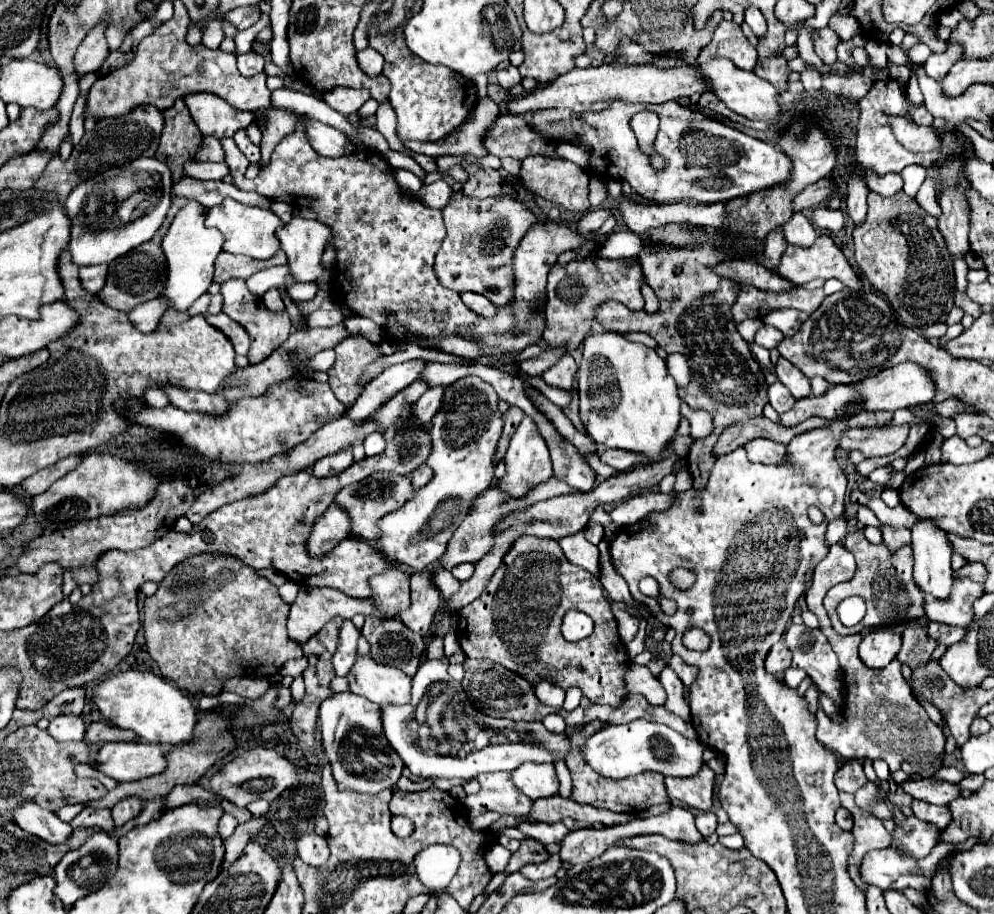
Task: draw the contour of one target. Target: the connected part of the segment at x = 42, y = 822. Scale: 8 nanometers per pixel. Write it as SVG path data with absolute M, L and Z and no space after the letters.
M29 801L13 809L13 821L27 833L37 835L49 843L61 843L65 841L73 827L69 823L63 823L55 813L49 809L39 807L37 803Z

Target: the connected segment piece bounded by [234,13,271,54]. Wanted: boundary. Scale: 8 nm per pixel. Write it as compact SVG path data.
M262 13L259 21L249 29L239 31L235 36L234 41L237 48L237 53L247 53L252 49L257 34L266 26L271 25L269 15Z

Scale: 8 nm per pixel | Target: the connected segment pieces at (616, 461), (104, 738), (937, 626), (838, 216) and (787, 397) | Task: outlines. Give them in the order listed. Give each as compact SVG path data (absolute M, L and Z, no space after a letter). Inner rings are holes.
M607 449L607 451L603 451L601 461L611 465L617 471L629 471L633 465L641 463L641 455L639 453L629 455L629 451L623 451L623 449Z
M103 721L91 723L89 729L87 729L87 733L85 733L85 739L91 741L91 743L107 743L107 741L125 741L125 743L131 743L131 741L139 741L139 737L135 737L133 731L111 727L111 725L103 723Z
M931 621L929 623L929 635L933 639L937 639L937 643L941 643L945 647L949 647L949 645L957 643L959 639L963 639L965 633L967 631L963 627L951 627L947 623L937 623L937 621Z
M819 205L819 207L813 207L811 209L811 215L809 215L811 223L815 223L817 229L823 229L823 231L841 231L843 229L843 213L837 209L829 209L827 205Z
M777 379L773 385L769 385L767 396L769 403L773 405L773 409L775 409L777 413L789 411L789 407L793 407L793 403L795 403L795 397L789 393L789 389L787 389L779 379Z

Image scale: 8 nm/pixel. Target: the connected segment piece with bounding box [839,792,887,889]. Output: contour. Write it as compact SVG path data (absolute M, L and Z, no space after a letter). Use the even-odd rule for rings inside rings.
M840 792L840 805L843 805L855 819L855 825L853 825L853 839L855 839L855 845L853 845L853 851L849 855L849 875L851 879L861 887L865 889L867 885L861 883L859 879L859 859L863 859L863 855L871 849L883 849L887 847L887 831L883 825L877 825L877 819L867 815L867 811L863 811L861 807L855 805L853 801L853 794L846 792Z

